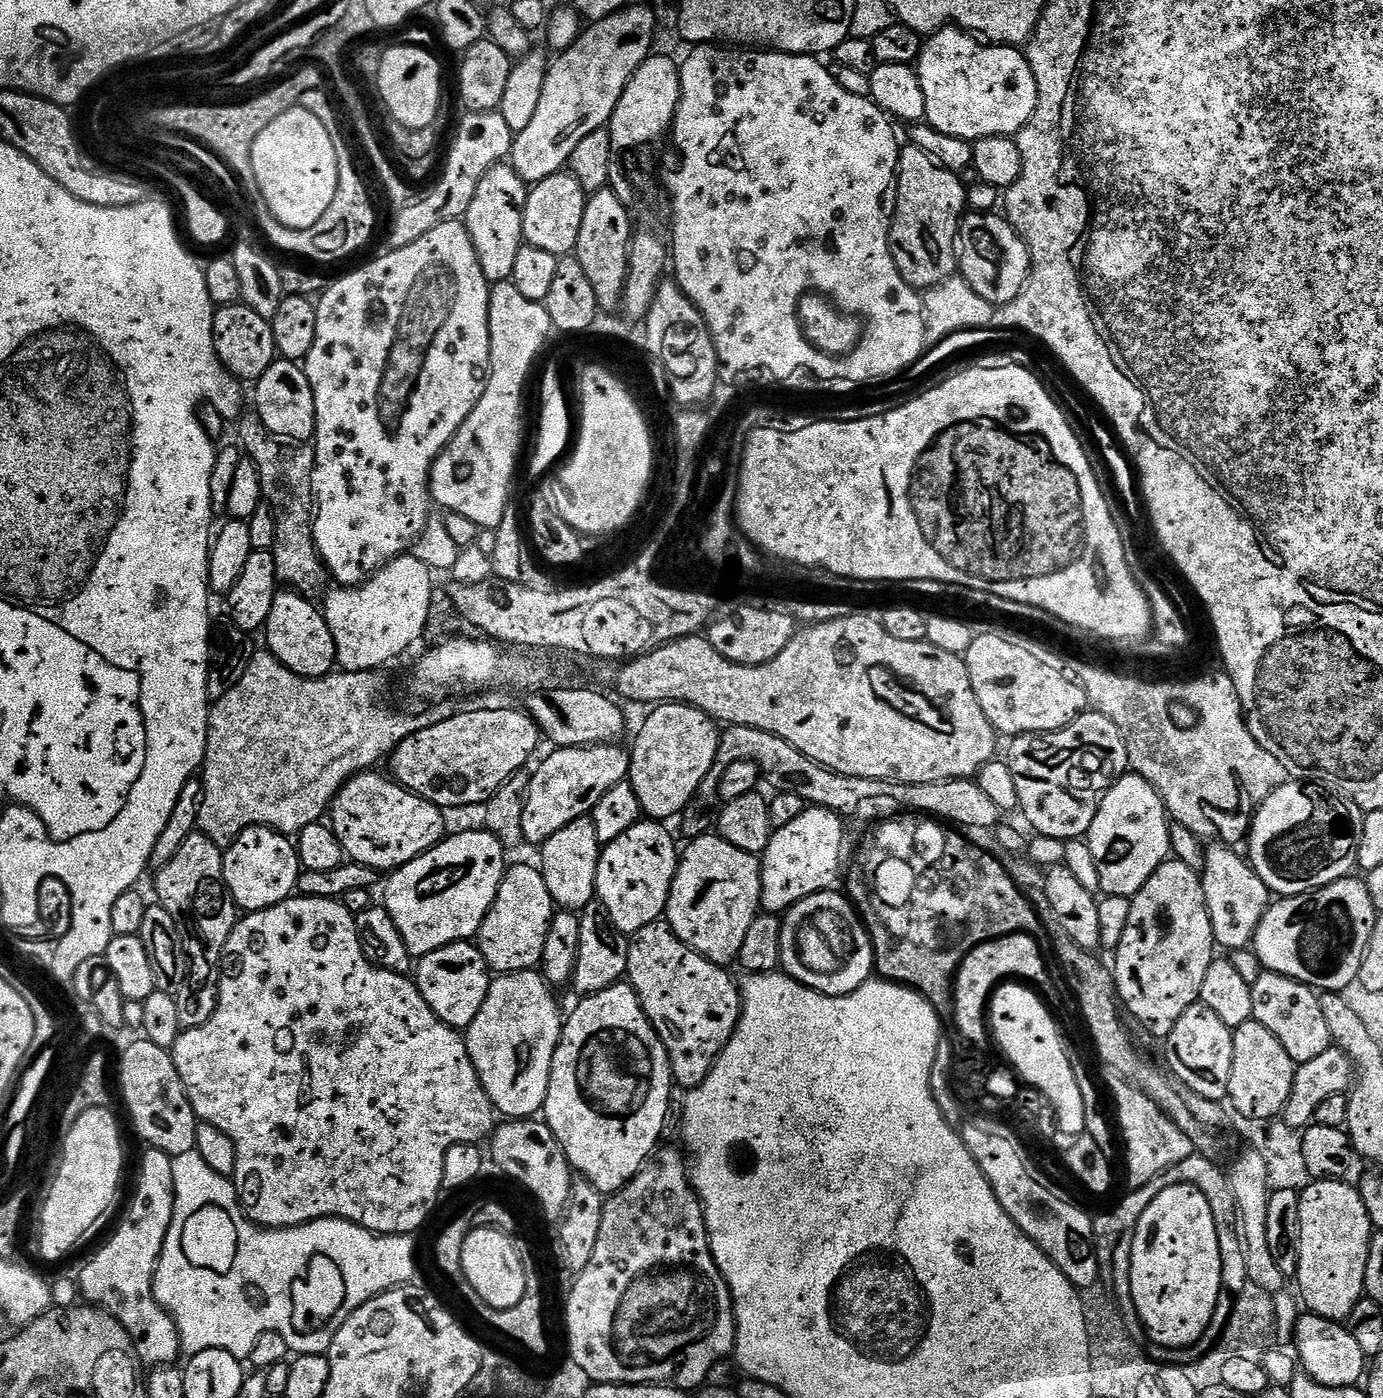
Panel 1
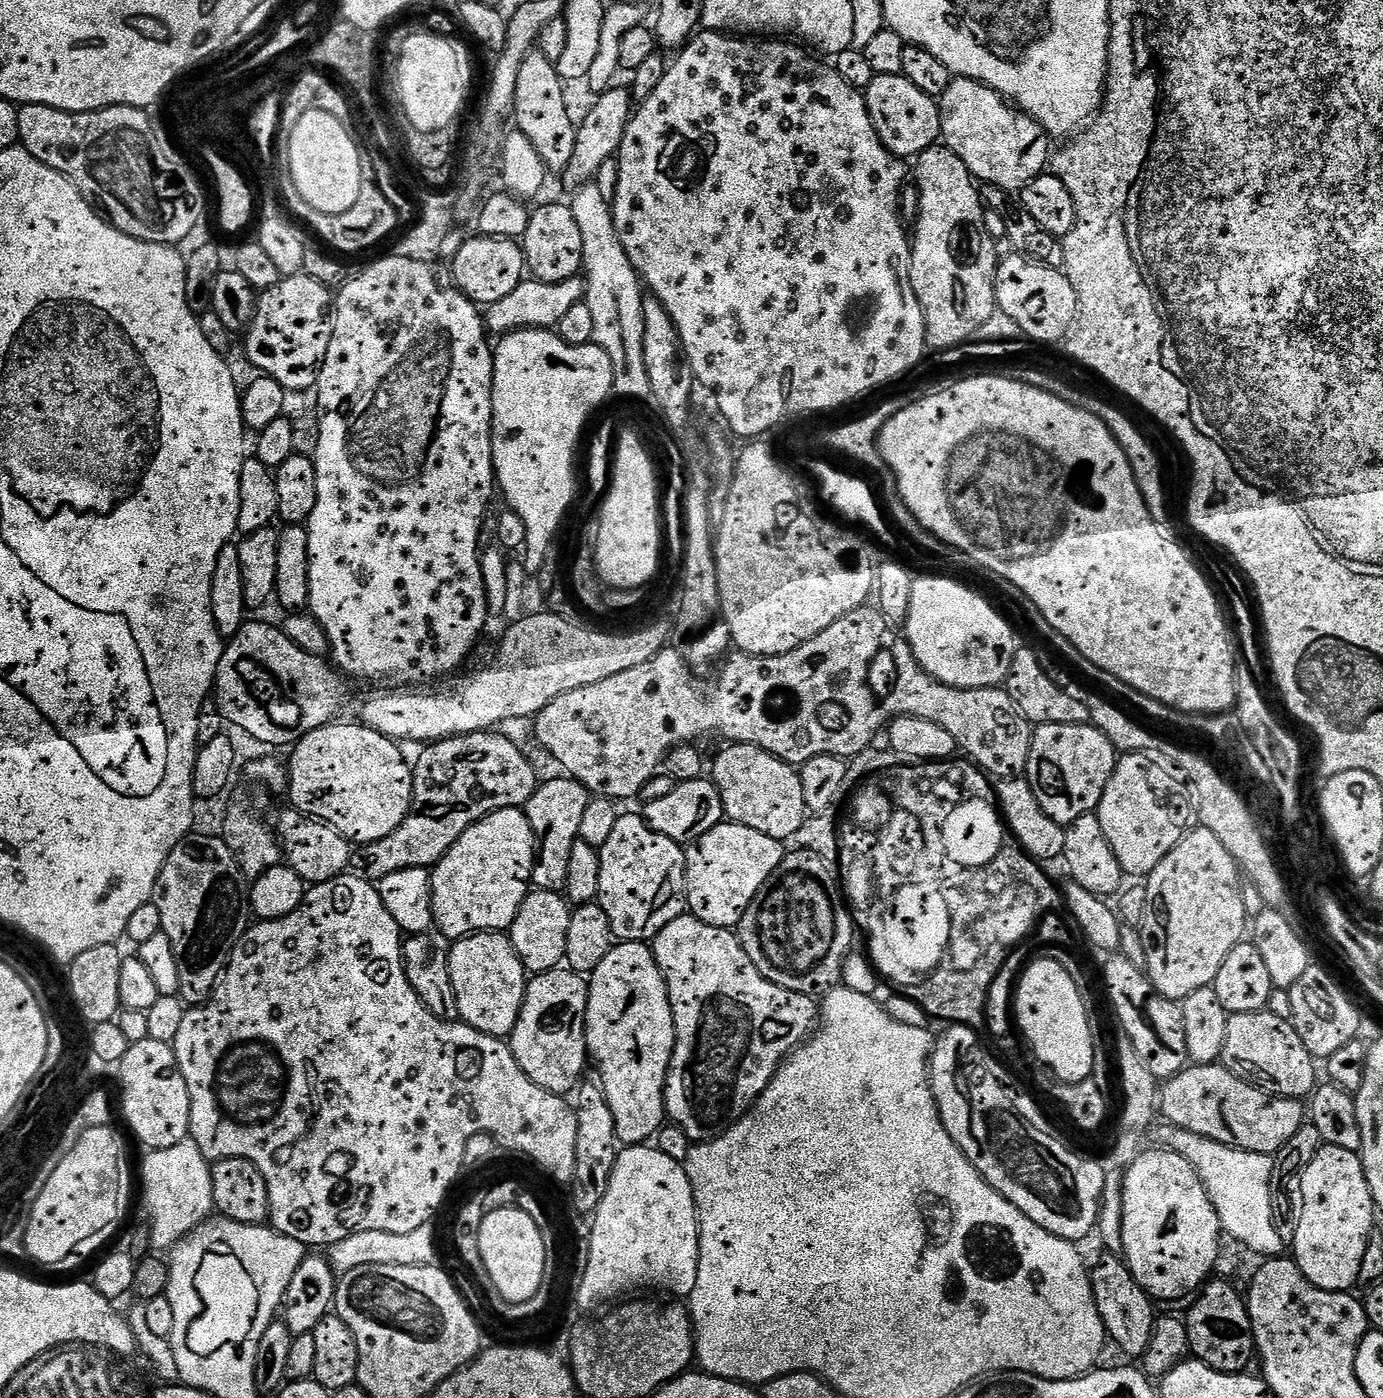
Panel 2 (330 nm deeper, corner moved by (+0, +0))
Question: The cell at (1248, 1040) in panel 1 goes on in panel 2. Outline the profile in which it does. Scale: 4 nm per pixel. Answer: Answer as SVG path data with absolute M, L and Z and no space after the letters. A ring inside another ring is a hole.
M1270 1011L1229 1015L1226 1042L1220 1055L1224 1068L1238 1078L1272 1096L1304 1098L1317 1087L1317 1061L1302 1046L1291 1019L1275 1017Z

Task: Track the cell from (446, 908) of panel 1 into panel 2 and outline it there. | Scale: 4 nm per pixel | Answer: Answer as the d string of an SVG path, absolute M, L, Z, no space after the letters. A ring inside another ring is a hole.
M503 808L490 812L450 846L450 850L431 869L432 877L432 919L435 931L449 936L449 941L463 940L478 932L504 932L511 929L514 918L528 897L532 884L532 868L537 863L537 839L532 832L524 810Z

